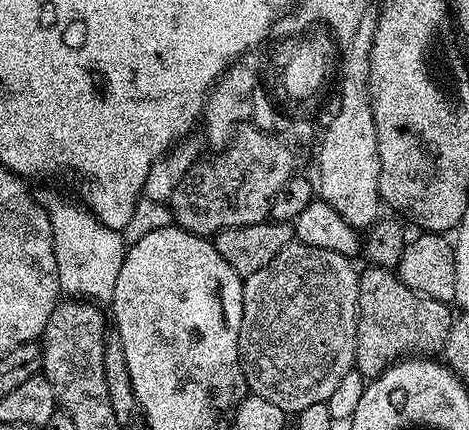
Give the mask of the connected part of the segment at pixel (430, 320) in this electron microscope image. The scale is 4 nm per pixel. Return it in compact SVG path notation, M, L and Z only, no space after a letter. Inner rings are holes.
M371 264L365 267L365 270L359 271L358 280L356 371L366 380L371 380L405 358L439 355L452 327L453 307L414 292L402 284L395 270Z

